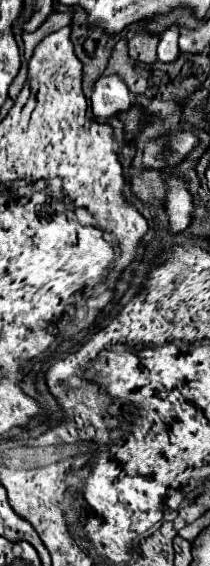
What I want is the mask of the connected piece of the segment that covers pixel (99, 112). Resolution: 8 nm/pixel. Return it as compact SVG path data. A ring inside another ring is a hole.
M104 75L96 81L90 103L96 119L108 119L130 107L132 93L120 75Z

